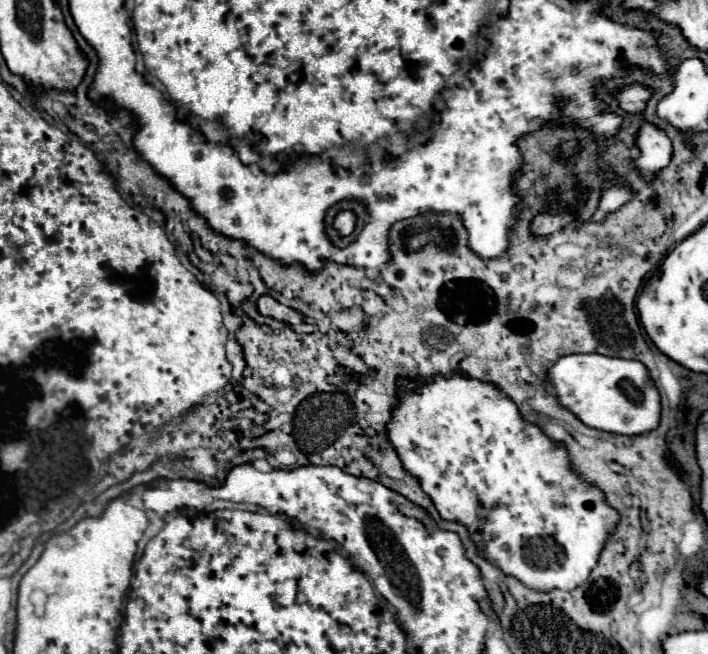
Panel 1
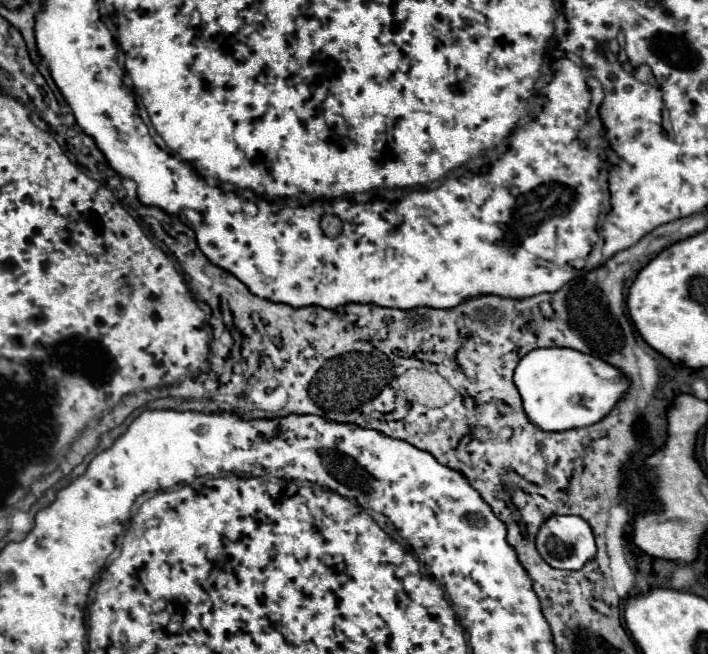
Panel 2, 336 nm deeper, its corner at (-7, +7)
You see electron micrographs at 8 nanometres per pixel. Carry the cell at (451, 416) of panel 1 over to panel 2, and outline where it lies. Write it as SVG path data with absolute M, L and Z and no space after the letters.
M551 516L537 532L537 550L553 568L581 570L595 558L591 526L579 516Z

